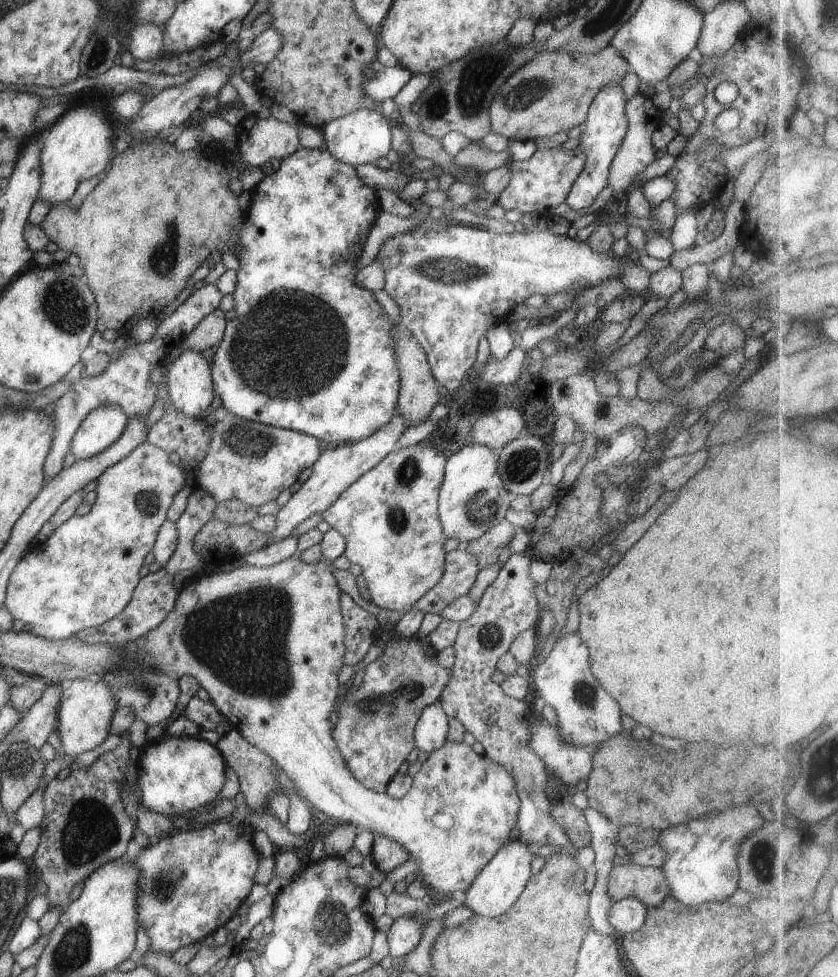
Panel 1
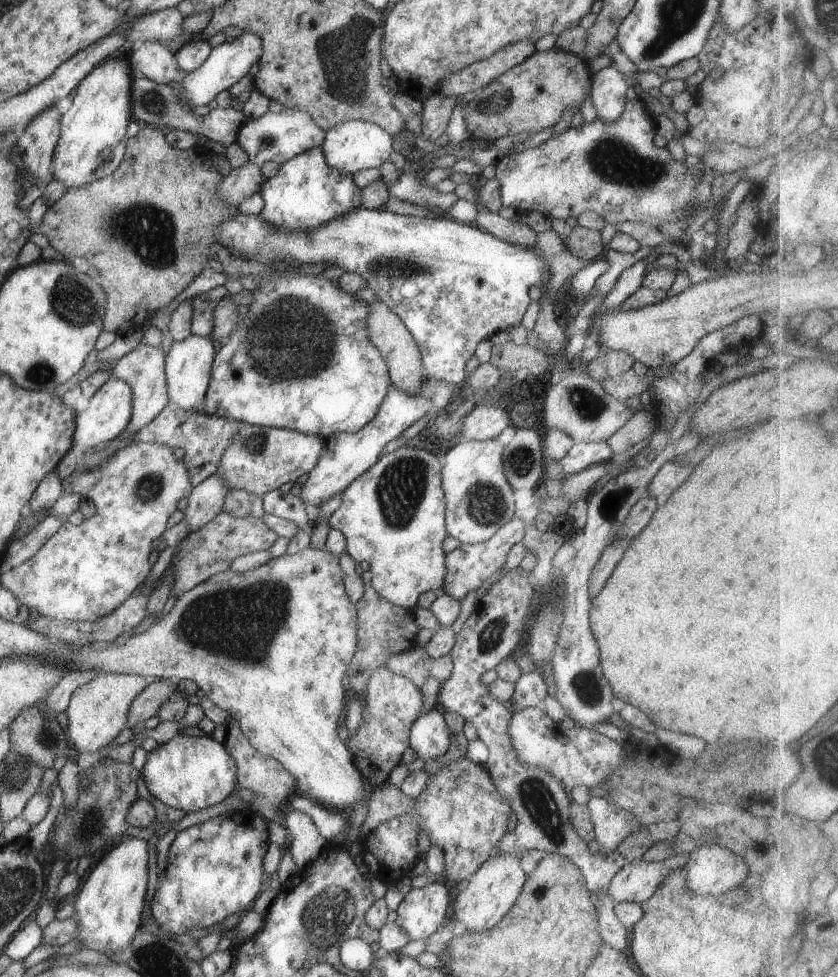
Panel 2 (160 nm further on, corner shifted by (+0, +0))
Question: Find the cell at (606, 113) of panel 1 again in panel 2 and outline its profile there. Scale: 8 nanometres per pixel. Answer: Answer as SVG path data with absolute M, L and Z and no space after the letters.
M615 66L604 67L591 79L592 100L601 121L615 122L623 113L629 79Z

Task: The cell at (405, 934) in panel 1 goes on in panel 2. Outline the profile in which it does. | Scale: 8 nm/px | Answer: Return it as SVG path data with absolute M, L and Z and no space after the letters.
M430 877L426 886L411 889L396 909L396 922L408 933L410 940L418 940L433 935L446 922L448 904L453 901L452 887L438 877Z

